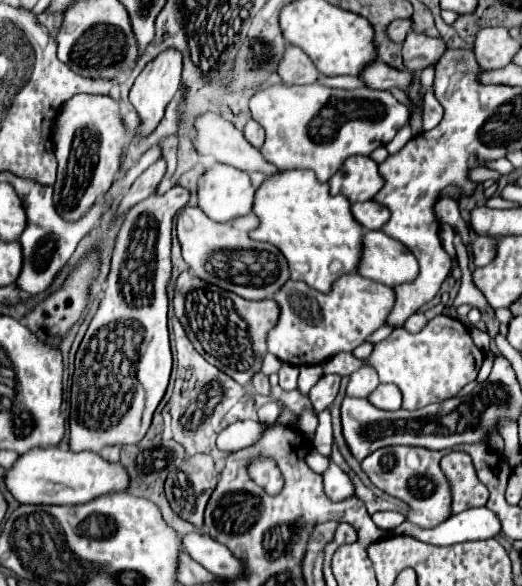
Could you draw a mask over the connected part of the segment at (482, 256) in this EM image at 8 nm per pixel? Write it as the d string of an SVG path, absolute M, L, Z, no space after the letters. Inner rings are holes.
M488 237L472 239L470 249L472 249L472 255L474 255L474 263L478 267L482 267L482 265L490 263L490 259L494 259L494 245L496 243L492 239L488 239Z

